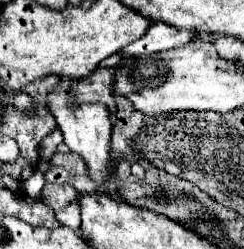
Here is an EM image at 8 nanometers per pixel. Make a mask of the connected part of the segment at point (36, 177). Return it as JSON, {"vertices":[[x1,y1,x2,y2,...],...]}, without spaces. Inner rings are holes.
{"vertices":[[36,170,27,180,21,182,21,190,24,195,39,200,42,195,44,184,44,176,39,170]]}

